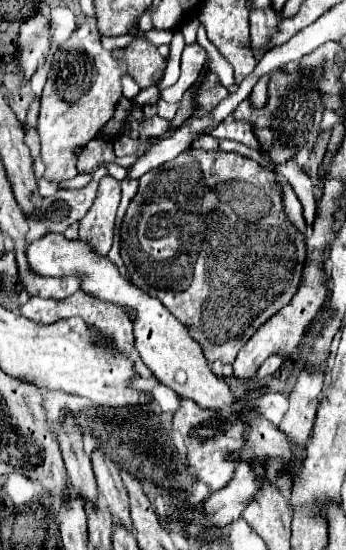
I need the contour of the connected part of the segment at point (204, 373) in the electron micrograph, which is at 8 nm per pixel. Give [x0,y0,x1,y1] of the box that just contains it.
[28,233,238,411]

